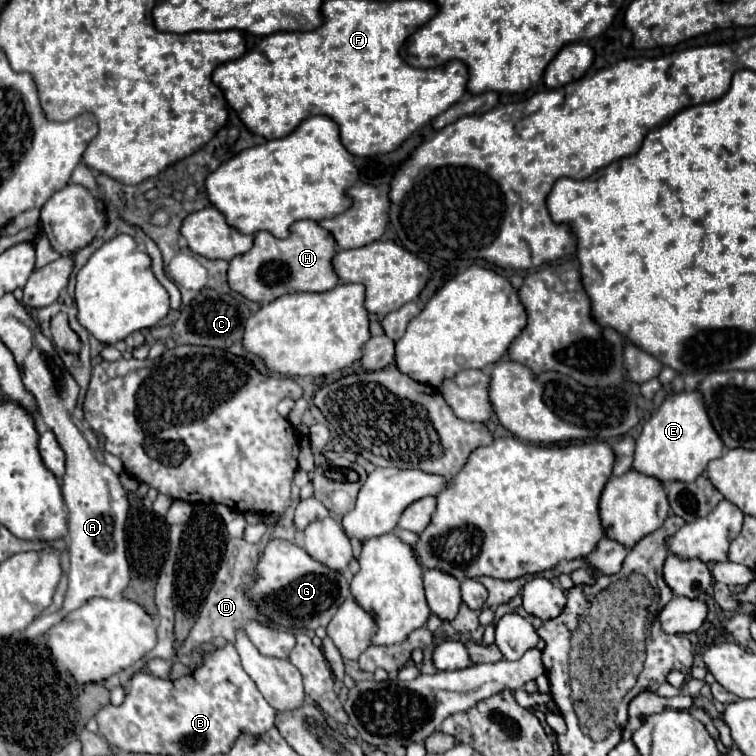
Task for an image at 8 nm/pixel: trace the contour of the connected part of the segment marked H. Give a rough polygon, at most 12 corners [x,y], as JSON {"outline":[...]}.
{"outline":[[316,220],[254,234],[228,284],[268,304],[340,280],[334,236]]}

